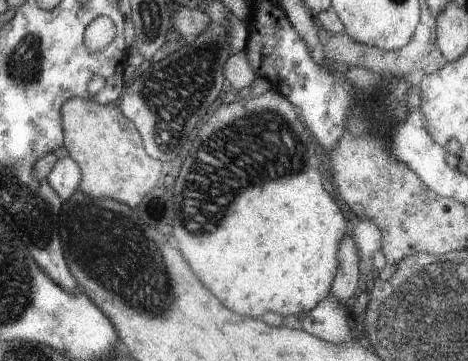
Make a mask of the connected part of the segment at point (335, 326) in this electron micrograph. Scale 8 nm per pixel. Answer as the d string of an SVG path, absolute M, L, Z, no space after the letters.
M330 293L325 299L300 317L302 328L316 338L337 345L348 342L350 336L351 313Z

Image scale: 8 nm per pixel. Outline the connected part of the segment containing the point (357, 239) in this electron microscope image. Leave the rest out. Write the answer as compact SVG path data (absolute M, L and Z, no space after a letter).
M361 219L353 230L352 238L359 252L359 270L368 276L373 268L373 255L381 248L381 230L370 219Z

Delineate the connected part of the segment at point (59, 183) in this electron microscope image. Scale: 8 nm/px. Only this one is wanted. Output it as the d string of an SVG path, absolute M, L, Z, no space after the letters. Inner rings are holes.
M61 152L46 179L58 196L62 200L66 200L79 188L81 168L72 157Z

